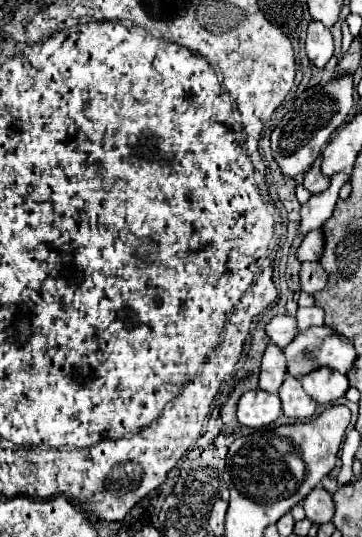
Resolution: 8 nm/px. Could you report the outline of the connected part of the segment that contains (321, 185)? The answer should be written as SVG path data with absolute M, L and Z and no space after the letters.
M313 167L303 175L303 187L311 195L317 195L317 193L323 193L329 187L329 179L325 179L325 175L321 175L321 171L317 167Z

